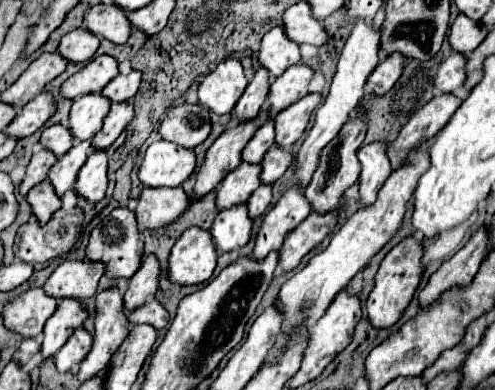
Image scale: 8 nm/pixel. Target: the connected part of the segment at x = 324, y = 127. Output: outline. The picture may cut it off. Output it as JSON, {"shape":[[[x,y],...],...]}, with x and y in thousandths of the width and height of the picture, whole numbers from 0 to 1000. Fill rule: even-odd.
{"shape":[[[725,49],[721,64],[713,69],[713,79],[709,79],[709,90],[705,90],[705,100],[701,100],[701,110],[693,121],[693,136],[685,146],[681,187],[673,197],[665,244],[657,249],[653,269],[644,269],[644,279],[636,285],[636,321],[624,336],[624,351],[616,356],[616,367],[608,372],[608,382],[600,392],[600,459],[604,459],[604,474],[620,479],[620,469],[628,464],[628,449],[632,449],[640,418],[644,418],[648,382],[685,341],[685,331],[701,310],[705,290],[725,269],[725,259],[733,249],[733,218],[737,218],[741,197],[749,192],[749,182],[770,156],[766,151],[766,131],[770,131],[770,79],[774,79],[770,64],[749,64],[737,49]]]}

